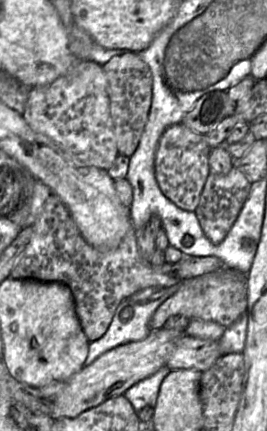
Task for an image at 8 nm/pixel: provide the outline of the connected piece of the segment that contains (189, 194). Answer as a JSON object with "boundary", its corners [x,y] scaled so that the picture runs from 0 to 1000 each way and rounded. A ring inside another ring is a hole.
{"boundary":[[[682,283],[633,292],[596,325],[581,357],[581,411],[588,425],[607,448],[685,487],[727,492],[749,469],[757,443],[787,404],[787,346],[768,313],[708,299]]]}

